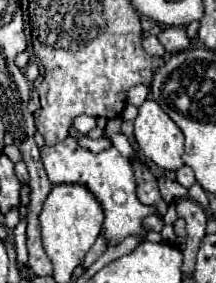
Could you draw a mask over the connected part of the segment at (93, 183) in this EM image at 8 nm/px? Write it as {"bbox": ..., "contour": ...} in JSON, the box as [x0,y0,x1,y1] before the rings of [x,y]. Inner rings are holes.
{"bbox":[40,136,158,246],"contour":[[[68,136],[66,140],[54,146],[42,146],[40,156],[52,184],[82,184],[86,186],[98,204],[104,210],[104,224],[100,236],[108,240],[108,246],[120,244],[126,236],[136,236],[146,240],[146,230],[142,228],[142,220],[150,214],[158,214],[154,206],[146,206],[136,198],[136,182],[132,174],[130,160],[126,160],[114,146],[102,150],[100,154],[92,154],[76,144],[76,138]]]}

